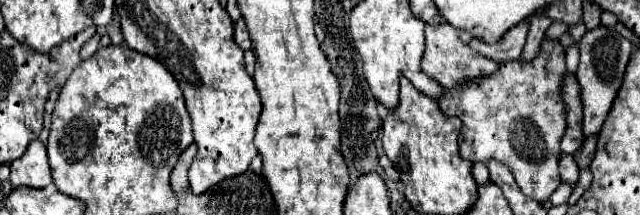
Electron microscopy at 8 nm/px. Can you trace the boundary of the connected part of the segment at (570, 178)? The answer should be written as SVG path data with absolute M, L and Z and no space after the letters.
M561 153L561 161L559 161L559 165L561 165L561 179L567 181L567 183L571 183L571 185L575 185L577 179L579 179L579 167L577 167L573 155L569 155L569 153Z

